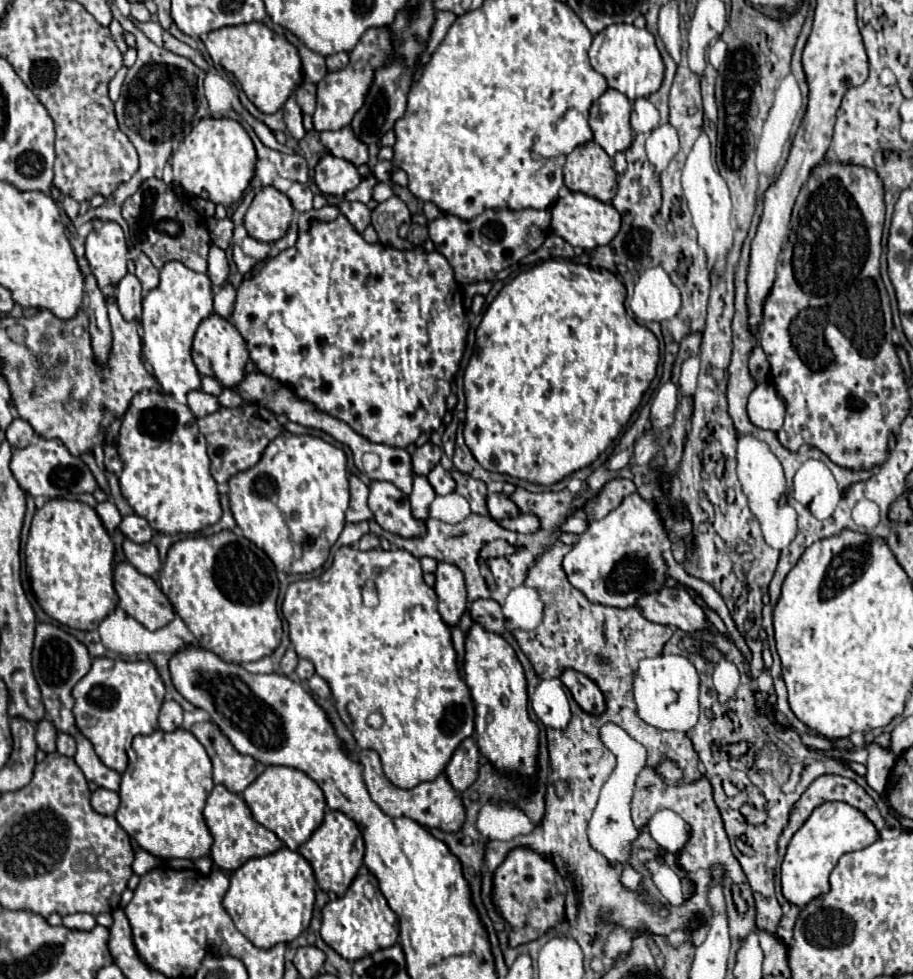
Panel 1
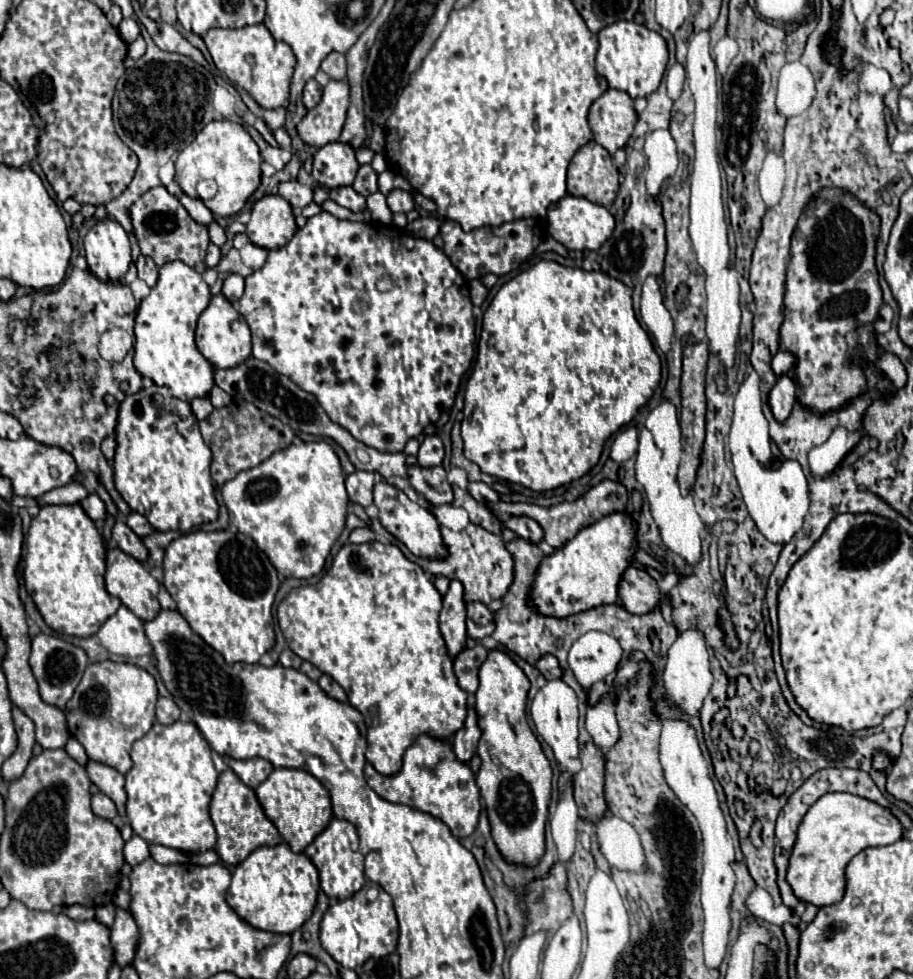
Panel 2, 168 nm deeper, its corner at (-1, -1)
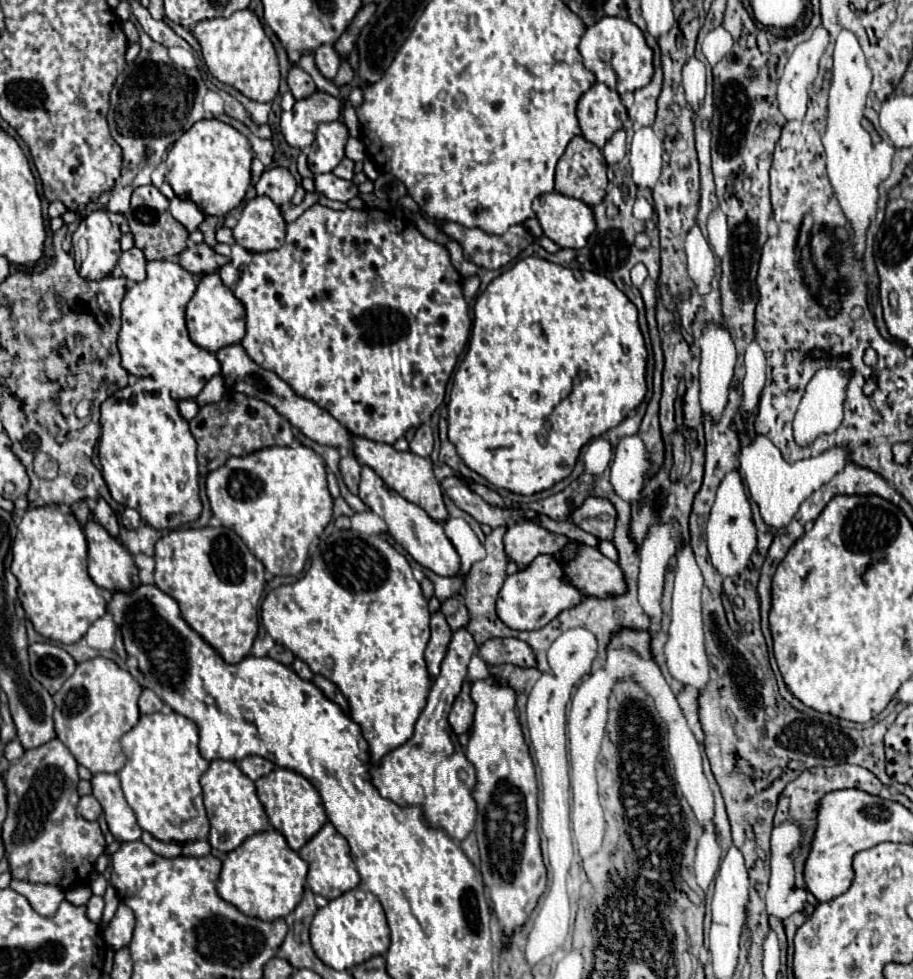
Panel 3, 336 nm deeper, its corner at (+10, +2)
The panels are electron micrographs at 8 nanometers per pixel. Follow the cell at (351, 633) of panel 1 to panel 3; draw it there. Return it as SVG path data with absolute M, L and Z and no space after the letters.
M333 531L333 535L325 537L325 539L317 539L313 549L311 549L311 565L307 569L307 573L291 583L291 585L281 585L273 591L269 591L269 595L265 597L263 605L261 605L261 623L267 629L267 633L271 633L273 641L287 647L295 657L299 657L301 661L305 661L309 665L309 669L313 673L323 675L325 679L333 681L341 693L347 697L349 701L349 711L351 711L351 719L355 723L359 723L365 741L369 743L369 763L377 763L383 755L387 755L389 751L401 747L401 743L409 741L409 735L413 735L413 723L417 721L417 715L421 715L425 703L427 703L427 695L429 695L429 687L433 685L433 677L427 671L425 659L423 659L423 651L429 643L429 607L427 601L421 593L421 585L419 581L415 581L409 561L405 559L405 555L401 555L393 545L389 545L383 537L379 535L367 535L367 533L359 533L359 531Z

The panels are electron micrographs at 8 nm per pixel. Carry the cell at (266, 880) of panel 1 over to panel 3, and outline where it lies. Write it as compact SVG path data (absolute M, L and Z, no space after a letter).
M269 829L249 837L241 847L225 857L221 877L217 881L217 895L249 917L275 921L285 919L289 911L297 907L305 889L305 879L307 863L287 845L279 831Z

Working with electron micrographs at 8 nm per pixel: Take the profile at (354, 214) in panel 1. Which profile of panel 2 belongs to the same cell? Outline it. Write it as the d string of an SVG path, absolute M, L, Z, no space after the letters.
M340 186L340 188L332 188L330 198L334 202L338 202L344 208L350 208L352 212L360 212L366 208L366 198L362 194L358 194L352 186Z

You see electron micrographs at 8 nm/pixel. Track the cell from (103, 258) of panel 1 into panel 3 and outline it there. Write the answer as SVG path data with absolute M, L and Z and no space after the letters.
M99 209L81 221L79 229L73 233L73 243L77 243L81 237L87 241L89 251L77 265L79 275L85 279L109 277L121 257L119 225L109 219L105 209Z

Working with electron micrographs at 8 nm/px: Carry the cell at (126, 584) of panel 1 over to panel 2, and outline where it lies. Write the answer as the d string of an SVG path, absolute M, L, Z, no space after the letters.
M120 548L108 550L104 580L106 590L120 598L120 602L128 606L138 618L152 620L160 612L160 604L156 600L158 580L142 562Z

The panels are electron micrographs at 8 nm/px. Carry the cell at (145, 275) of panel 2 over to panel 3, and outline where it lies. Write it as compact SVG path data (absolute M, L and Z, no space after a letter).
M137 247L125 251L119 259L119 267L123 269L123 275L131 281L143 281L145 279L145 265L147 265L147 261Z

